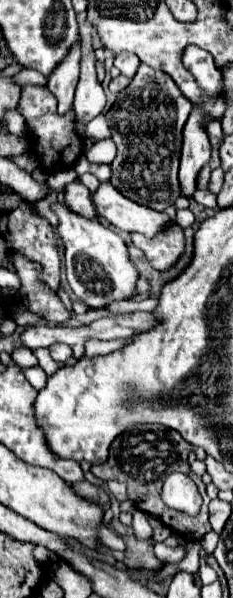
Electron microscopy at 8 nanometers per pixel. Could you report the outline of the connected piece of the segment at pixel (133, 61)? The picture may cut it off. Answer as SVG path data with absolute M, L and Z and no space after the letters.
M121 52L121 54L117 54L117 58L115 58L115 66L121 70L121 74L123 76L135 76L135 72L137 72L137 66L139 66L139 58L135 54L131 54L131 52Z

